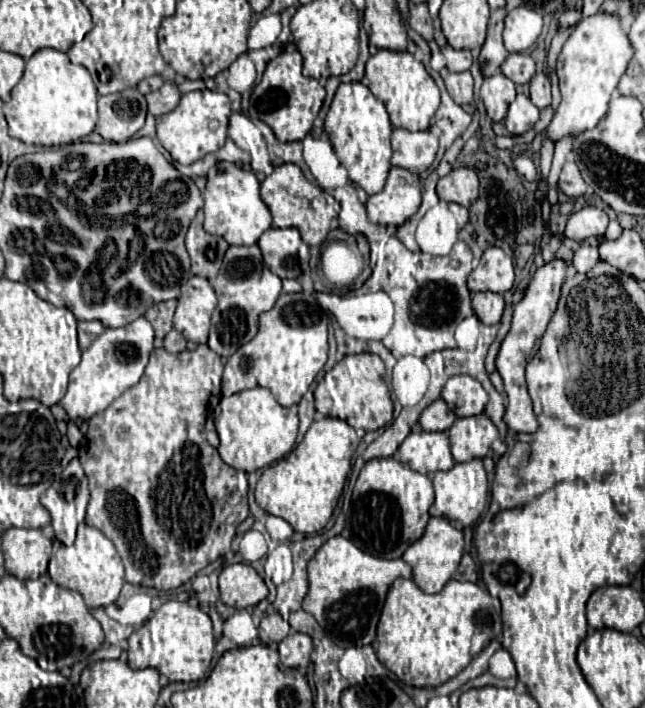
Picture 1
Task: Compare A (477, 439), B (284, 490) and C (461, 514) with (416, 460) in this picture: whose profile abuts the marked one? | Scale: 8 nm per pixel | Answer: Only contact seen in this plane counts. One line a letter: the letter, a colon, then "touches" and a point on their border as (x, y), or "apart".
A: touches (450, 448)
B: apart
C: touches (443, 470)

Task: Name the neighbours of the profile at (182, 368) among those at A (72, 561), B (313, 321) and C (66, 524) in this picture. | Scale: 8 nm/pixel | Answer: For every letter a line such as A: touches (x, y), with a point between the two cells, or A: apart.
A: touches (106, 537)
B: touches (221, 383)
C: touches (88, 504)

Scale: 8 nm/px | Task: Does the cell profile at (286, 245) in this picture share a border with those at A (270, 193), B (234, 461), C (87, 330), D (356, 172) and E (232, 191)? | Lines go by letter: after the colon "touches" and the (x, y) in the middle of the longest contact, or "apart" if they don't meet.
A: touches (290, 227)
B: apart
C: apart
D: apart
E: touches (262, 233)

